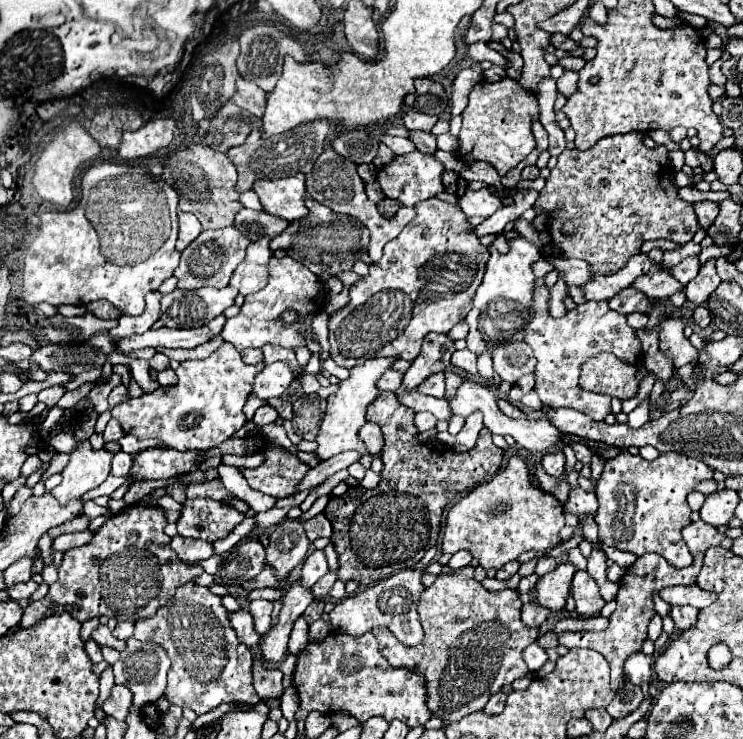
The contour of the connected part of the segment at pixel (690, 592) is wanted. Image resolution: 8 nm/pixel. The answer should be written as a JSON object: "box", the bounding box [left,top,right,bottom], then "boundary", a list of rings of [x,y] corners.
{"box":[660,584,714,608],"boundary":[[[696,584],[690,586],[670,586],[660,592],[660,598],[672,606],[694,606],[694,608],[706,608],[714,602],[714,594],[700,590]]]}

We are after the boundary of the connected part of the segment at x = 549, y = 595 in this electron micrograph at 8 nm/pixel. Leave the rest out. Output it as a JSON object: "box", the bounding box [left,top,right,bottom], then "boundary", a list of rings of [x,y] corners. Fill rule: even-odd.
{"box":[538,562,576,612],"boundary":[[[570,562],[558,564],[552,572],[544,574],[538,580],[538,602],[552,612],[560,612],[564,608],[564,602],[570,594],[570,582],[576,572],[576,566]]]}

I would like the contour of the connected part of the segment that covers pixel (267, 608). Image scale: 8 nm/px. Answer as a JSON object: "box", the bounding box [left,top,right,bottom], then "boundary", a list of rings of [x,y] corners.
{"box":[250,600,272,636],"boundary":[[[254,600],[250,602],[250,614],[254,618],[254,628],[260,636],[264,636],[272,626],[272,602],[268,600]]]}

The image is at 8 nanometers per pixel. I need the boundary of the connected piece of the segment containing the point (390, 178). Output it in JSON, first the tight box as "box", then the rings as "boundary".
{"box":[376,150,444,206],"boundary":[[[414,150],[410,154],[396,156],[388,166],[378,170],[376,180],[378,180],[380,188],[384,190],[386,198],[398,200],[404,206],[414,206],[416,202],[432,198],[432,196],[436,196],[436,194],[440,194],[444,190],[442,180],[440,180],[442,172],[444,172],[444,166],[432,154],[422,154],[422,152]]]}

